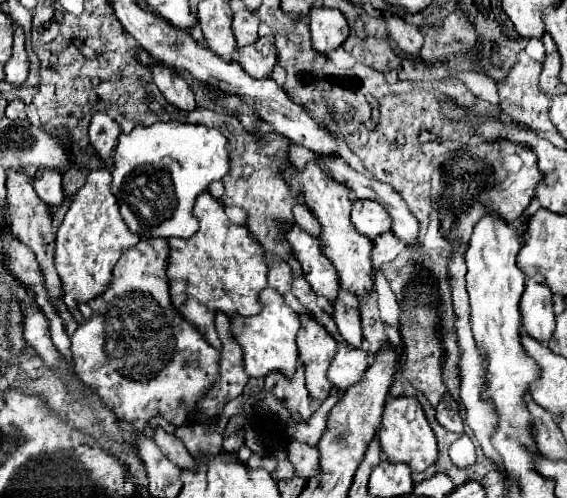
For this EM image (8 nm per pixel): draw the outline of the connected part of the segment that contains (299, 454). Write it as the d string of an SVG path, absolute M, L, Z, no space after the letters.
M289 442L289 458L295 466L295 474L303 480L309 480L321 472L319 468L319 450L303 444L303 442Z

